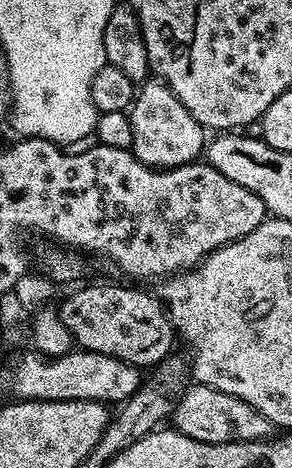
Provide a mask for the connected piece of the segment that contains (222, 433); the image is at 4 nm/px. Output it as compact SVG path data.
M198 382L192 383L175 403L173 427L176 432L206 444L227 444L231 440L265 440L273 432L273 426L265 414L253 410L253 406L241 402L241 398L233 398L233 394L225 394Z

